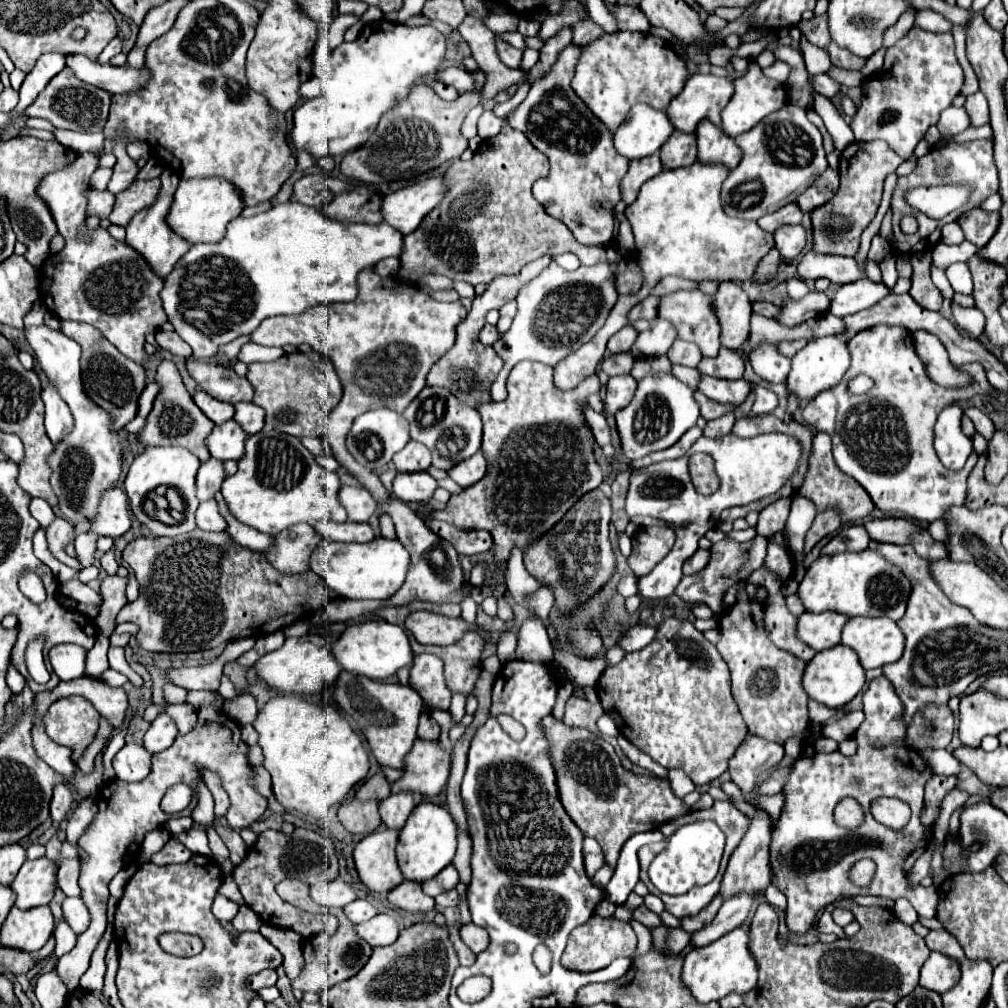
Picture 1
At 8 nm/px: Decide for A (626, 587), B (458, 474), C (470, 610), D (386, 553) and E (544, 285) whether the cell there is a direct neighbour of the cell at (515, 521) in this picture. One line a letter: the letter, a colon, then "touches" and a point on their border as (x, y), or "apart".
A: apart
B: touches (483, 475)
C: apart
D: apart
E: touches (511, 370)

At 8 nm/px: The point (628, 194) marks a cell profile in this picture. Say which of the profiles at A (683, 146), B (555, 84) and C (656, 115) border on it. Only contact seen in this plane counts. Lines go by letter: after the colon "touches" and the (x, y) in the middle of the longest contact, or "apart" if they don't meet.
A: touches (661, 160)
B: touches (622, 178)
C: touches (645, 156)

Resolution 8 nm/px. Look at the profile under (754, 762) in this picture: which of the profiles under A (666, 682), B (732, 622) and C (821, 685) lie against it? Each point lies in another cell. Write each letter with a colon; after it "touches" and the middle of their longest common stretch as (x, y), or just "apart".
A: touches (736, 750)
B: touches (766, 738)
C: apart

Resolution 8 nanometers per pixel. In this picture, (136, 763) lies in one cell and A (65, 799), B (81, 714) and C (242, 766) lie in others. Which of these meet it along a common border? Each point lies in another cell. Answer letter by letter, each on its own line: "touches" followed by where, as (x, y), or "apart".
A: apart
B: apart
C: touches (138, 781)

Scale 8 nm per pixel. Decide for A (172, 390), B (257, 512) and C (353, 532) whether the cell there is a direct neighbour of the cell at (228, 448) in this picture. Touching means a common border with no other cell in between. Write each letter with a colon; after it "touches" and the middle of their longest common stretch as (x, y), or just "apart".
A: touches (205, 441)
B: touches (244, 448)
C: apart

